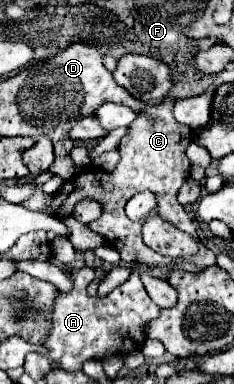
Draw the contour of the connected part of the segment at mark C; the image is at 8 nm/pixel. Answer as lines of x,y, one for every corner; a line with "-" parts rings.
166,98
160,104
144,106
144,110
130,124
126,136
122,138
122,142
118,146
120,162
116,164
114,170
84,168
72,180
68,180
56,194
46,196
38,188
28,200
22,202
22,206
28,208
28,210
34,210
34,212
44,212
46,208
52,208
50,214
54,218
58,218
60,222
64,222
64,218
72,214
78,200
84,200
84,198
102,200
104,212
98,220
94,220
94,232
104,236
120,252
124,262
128,262
128,264
148,264
150,268
160,268
160,270
174,270
174,266
184,264
184,262
196,264
200,268
214,266
216,264
216,254
212,250
208,250
204,244
198,244
198,248
200,248
198,254
188,256
184,260
174,260
170,256
162,256
162,254
150,250
142,242
142,236
140,236
140,226
142,224
132,222
124,212
126,202
134,194
138,194
142,190
150,190
156,196
156,210
152,214
166,216
168,222
172,222
176,228
188,232
190,236
194,236
194,240
198,240
198,234
196,234
196,228
194,228
192,220
188,218
188,214
184,212
184,208
176,200
176,192
190,178
190,162
186,158
186,148
192,142
192,128
174,120
172,106
174,106
174,98

